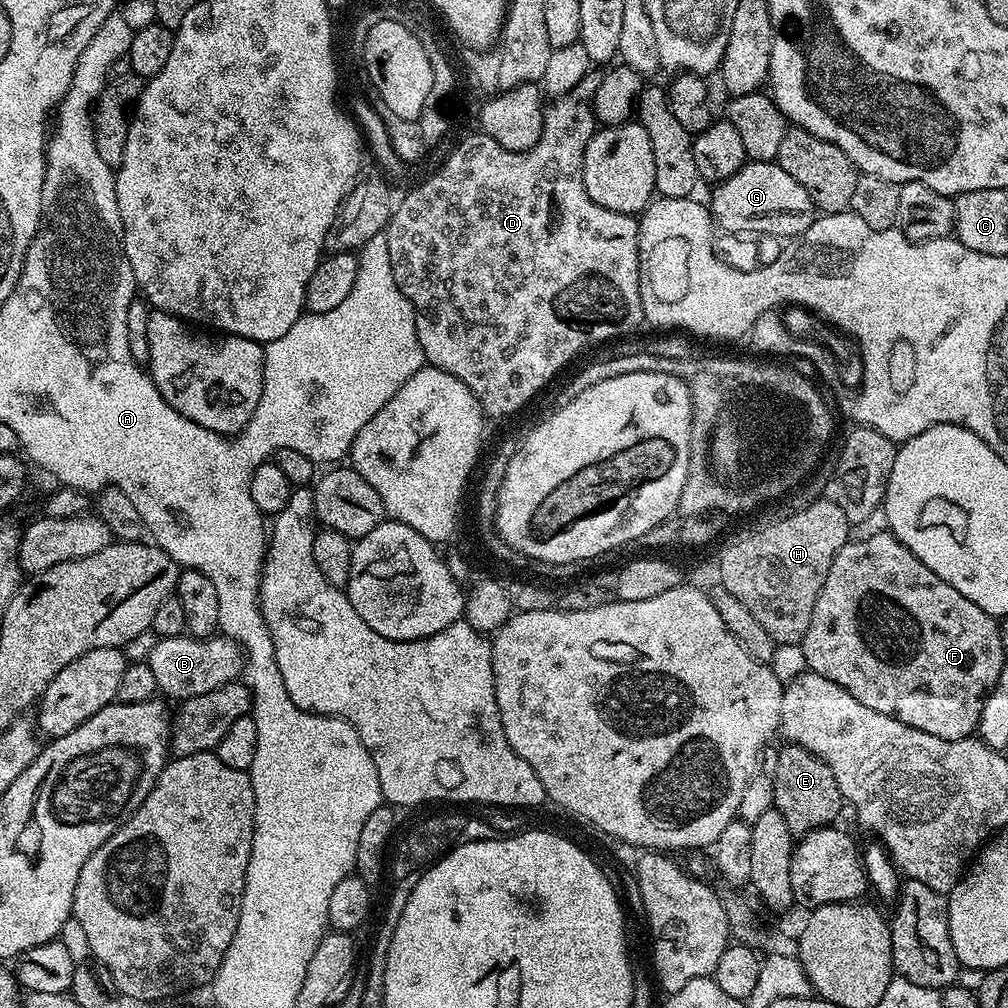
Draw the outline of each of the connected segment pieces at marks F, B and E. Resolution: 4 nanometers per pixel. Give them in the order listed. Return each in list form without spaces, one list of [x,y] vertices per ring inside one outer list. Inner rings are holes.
[[[891,531],[883,532],[876,540],[870,540],[865,544],[852,545],[846,548],[842,546],[838,550],[839,559],[830,574],[826,574],[826,582],[818,594],[818,602],[814,602],[814,614],[810,618],[810,626],[806,630],[800,646],[805,652],[807,671],[822,674],[822,678],[830,678],[842,690],[854,694],[862,706],[870,706],[870,710],[878,710],[887,716],[893,716],[898,722],[906,726],[914,726],[926,734],[934,734],[934,738],[946,738],[947,740],[969,739],[979,729],[980,715],[984,709],[985,700],[1000,681],[1002,670],[1006,666],[1006,650],[1002,646],[1000,626],[997,617],[986,614],[982,606],[974,606],[970,598],[958,594],[950,582],[938,578],[934,570],[930,570],[902,543]]]
[[[185,634],[159,637],[148,652],[146,663],[154,674],[157,689],[165,692],[165,697],[173,696],[176,702],[183,702],[239,681],[246,661],[243,648],[223,634],[213,634],[207,638]]]
[[[785,743],[778,751],[778,766],[774,774],[775,807],[786,818],[793,837],[802,838],[807,832],[835,825],[840,811],[846,808],[834,770],[822,758],[800,744]]]

